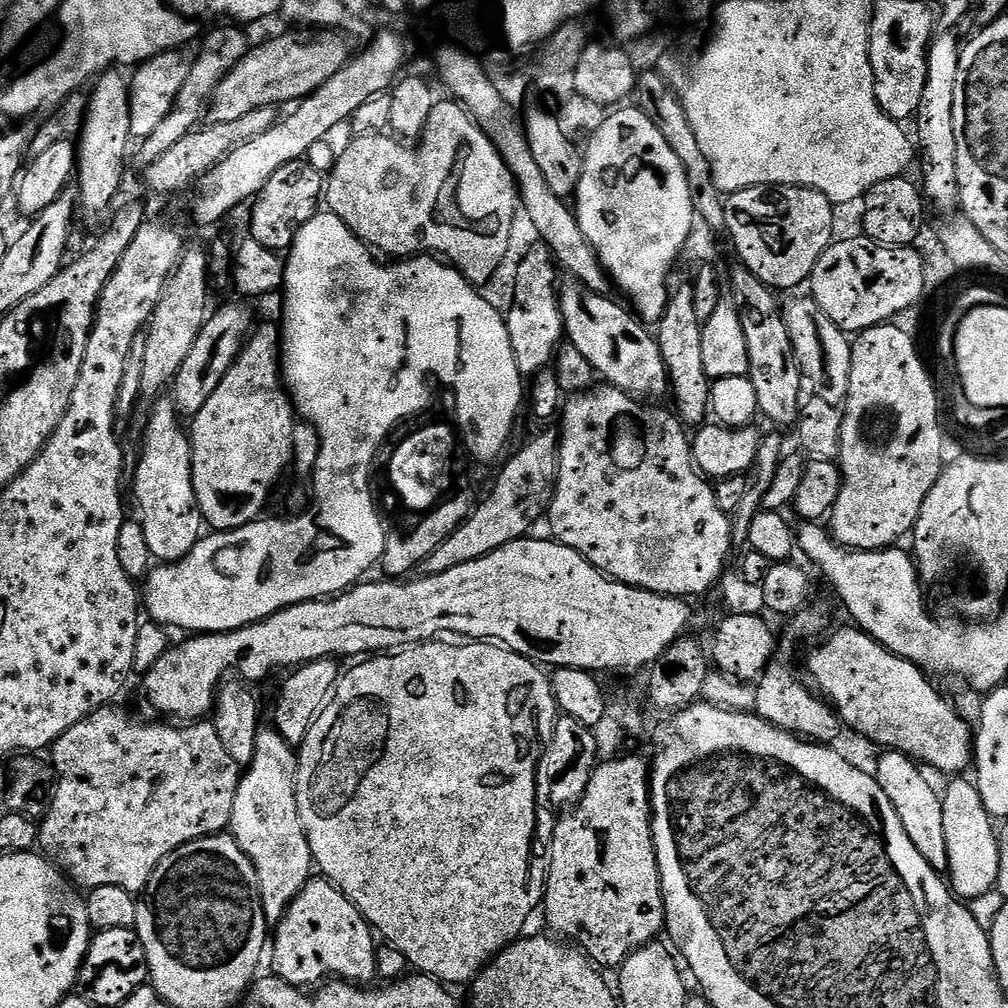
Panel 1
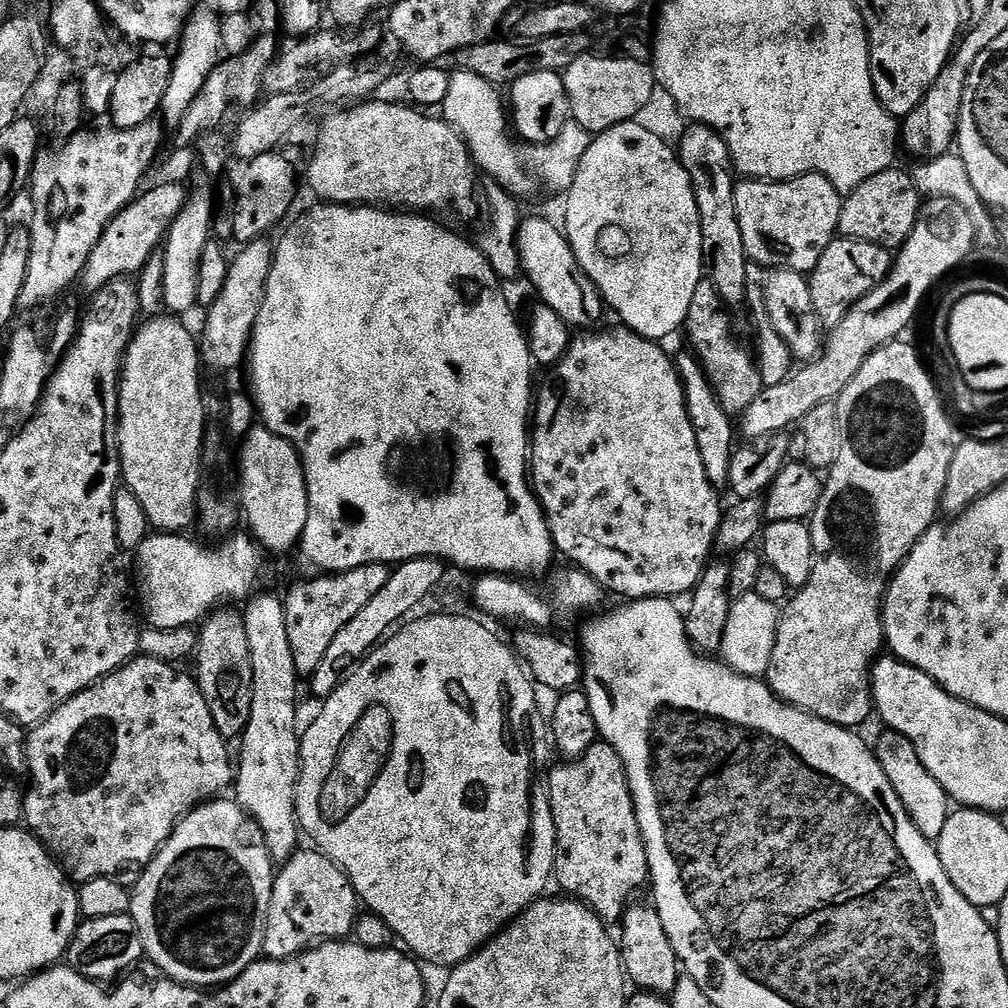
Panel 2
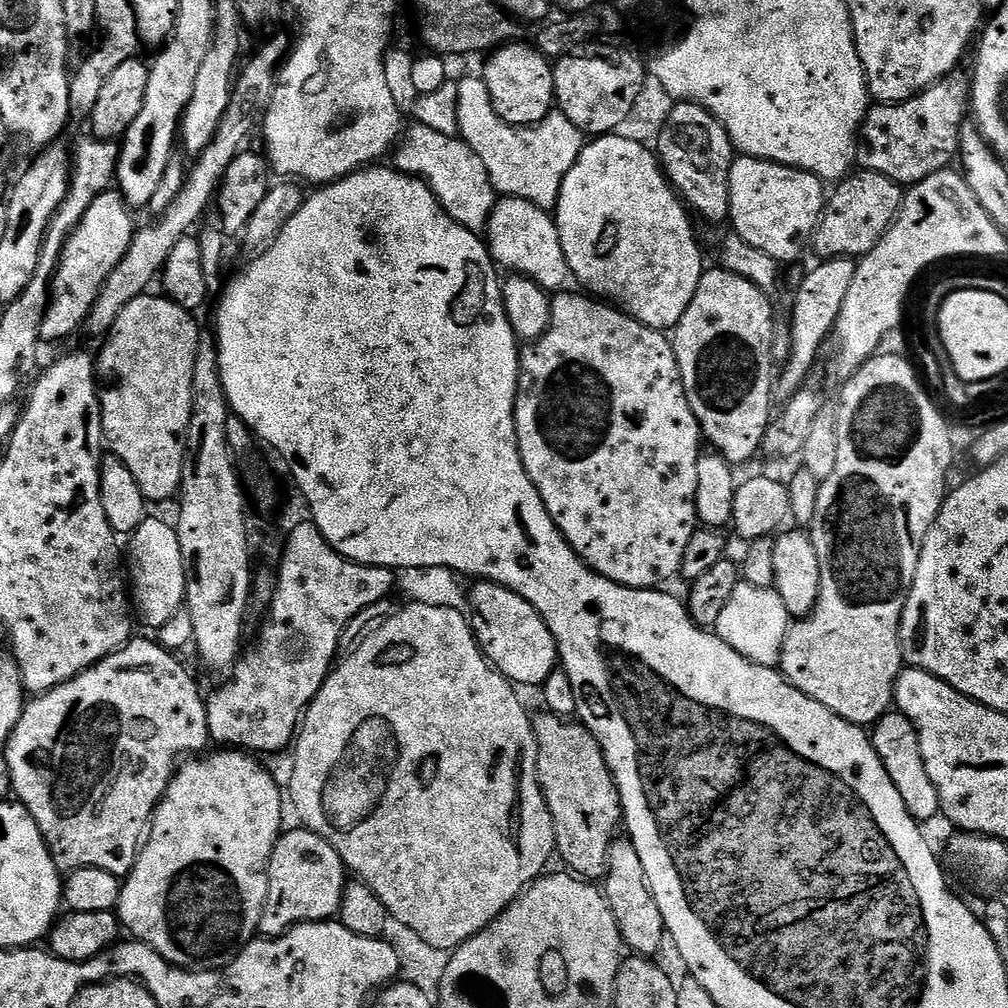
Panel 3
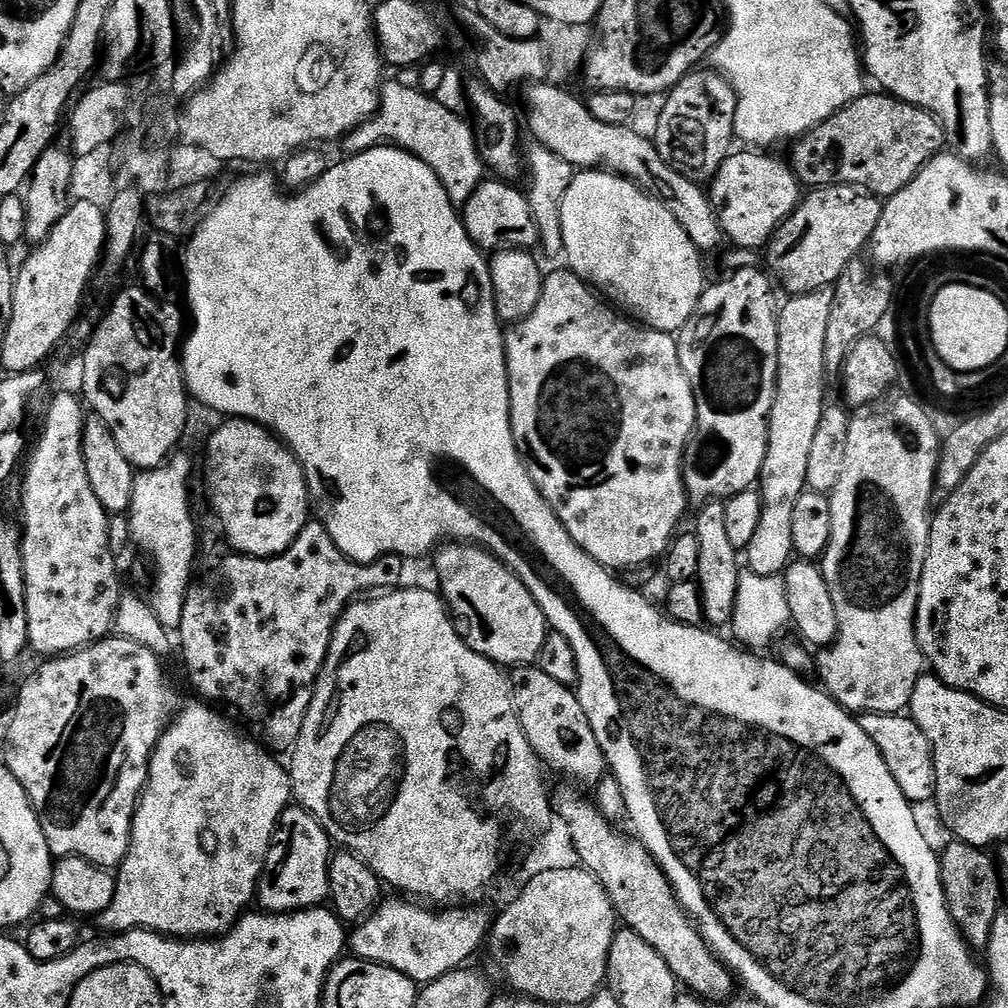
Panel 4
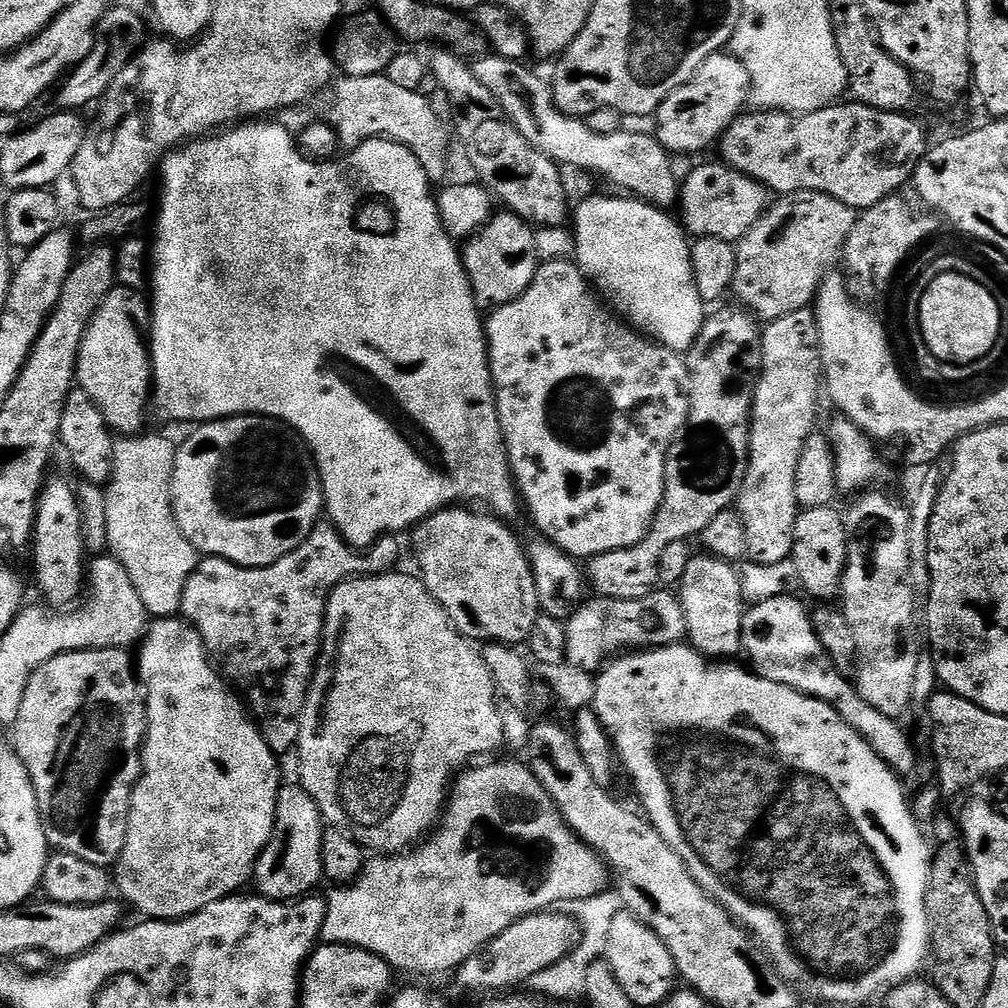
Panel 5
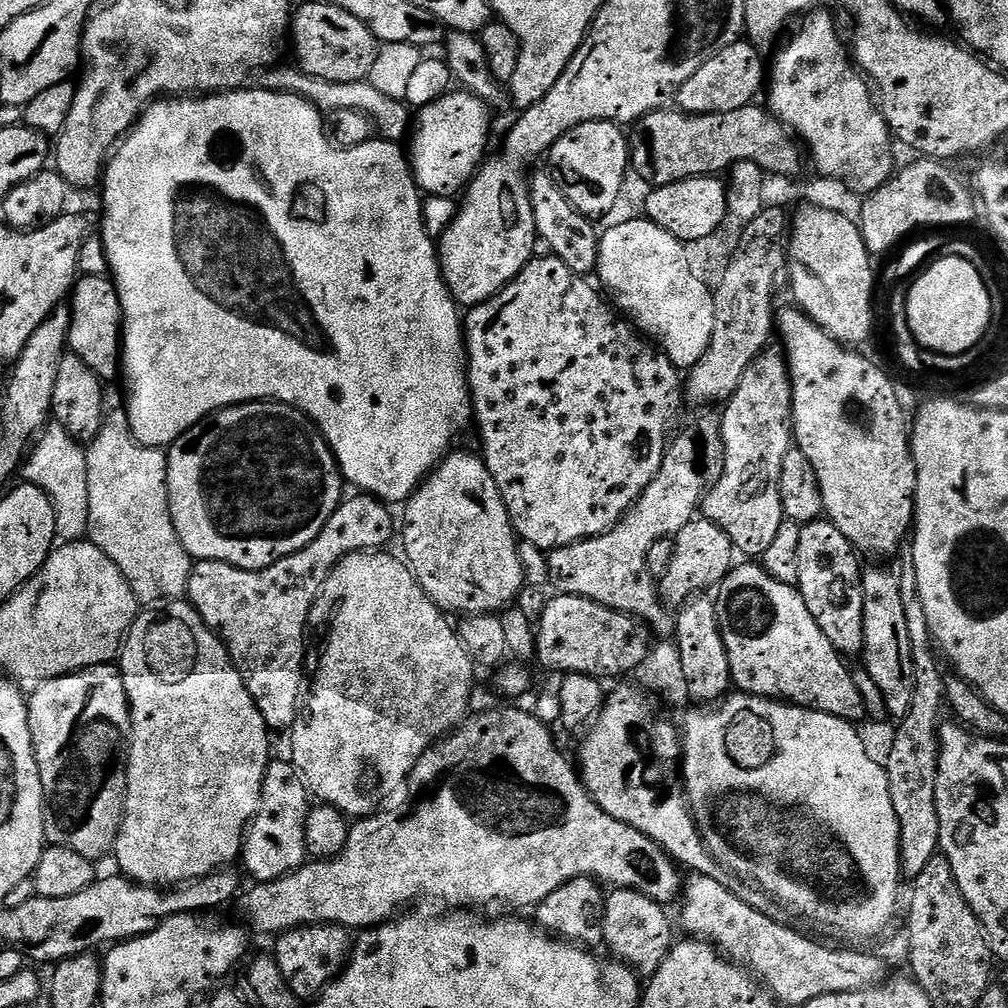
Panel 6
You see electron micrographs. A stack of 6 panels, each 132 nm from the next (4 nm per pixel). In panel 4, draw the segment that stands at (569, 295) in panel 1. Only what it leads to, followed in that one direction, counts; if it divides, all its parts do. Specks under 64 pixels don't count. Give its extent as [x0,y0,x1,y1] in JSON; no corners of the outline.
[462,178,539,253]

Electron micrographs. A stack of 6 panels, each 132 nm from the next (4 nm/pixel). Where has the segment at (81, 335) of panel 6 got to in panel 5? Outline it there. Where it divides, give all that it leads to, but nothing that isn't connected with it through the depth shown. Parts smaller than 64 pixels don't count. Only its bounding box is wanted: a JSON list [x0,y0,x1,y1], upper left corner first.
[75,286,154,436]

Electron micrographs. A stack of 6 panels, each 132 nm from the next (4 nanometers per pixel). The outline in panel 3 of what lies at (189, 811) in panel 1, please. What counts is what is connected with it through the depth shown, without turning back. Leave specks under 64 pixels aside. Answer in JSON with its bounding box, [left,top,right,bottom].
[2,638,209,878]

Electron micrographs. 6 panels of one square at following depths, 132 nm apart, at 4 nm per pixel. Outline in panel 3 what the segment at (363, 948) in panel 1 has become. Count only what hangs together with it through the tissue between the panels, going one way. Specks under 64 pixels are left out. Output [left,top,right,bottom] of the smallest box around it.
[259,826,346,936]

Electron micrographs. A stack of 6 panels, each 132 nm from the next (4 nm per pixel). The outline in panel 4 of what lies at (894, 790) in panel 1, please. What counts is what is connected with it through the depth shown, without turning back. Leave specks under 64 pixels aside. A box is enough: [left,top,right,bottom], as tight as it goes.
[859,714,936,805]

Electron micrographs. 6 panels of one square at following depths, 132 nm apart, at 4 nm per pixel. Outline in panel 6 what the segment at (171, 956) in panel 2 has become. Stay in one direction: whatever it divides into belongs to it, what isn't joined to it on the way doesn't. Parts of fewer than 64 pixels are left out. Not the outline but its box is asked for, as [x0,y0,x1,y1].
[114,602,270,890]

